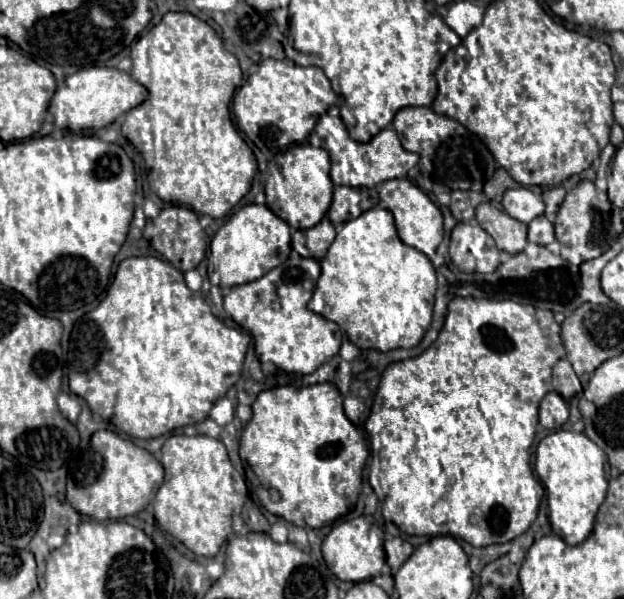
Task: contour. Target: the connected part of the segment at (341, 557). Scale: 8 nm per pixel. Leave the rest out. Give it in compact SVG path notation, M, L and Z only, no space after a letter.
M359 516L353 520L345 520L337 524L327 538L323 540L323 558L329 570L339 578L339 580L349 580L349 582L363 582L367 578L375 578L383 564L381 564L381 546L383 542L383 530L369 522L367 516Z

